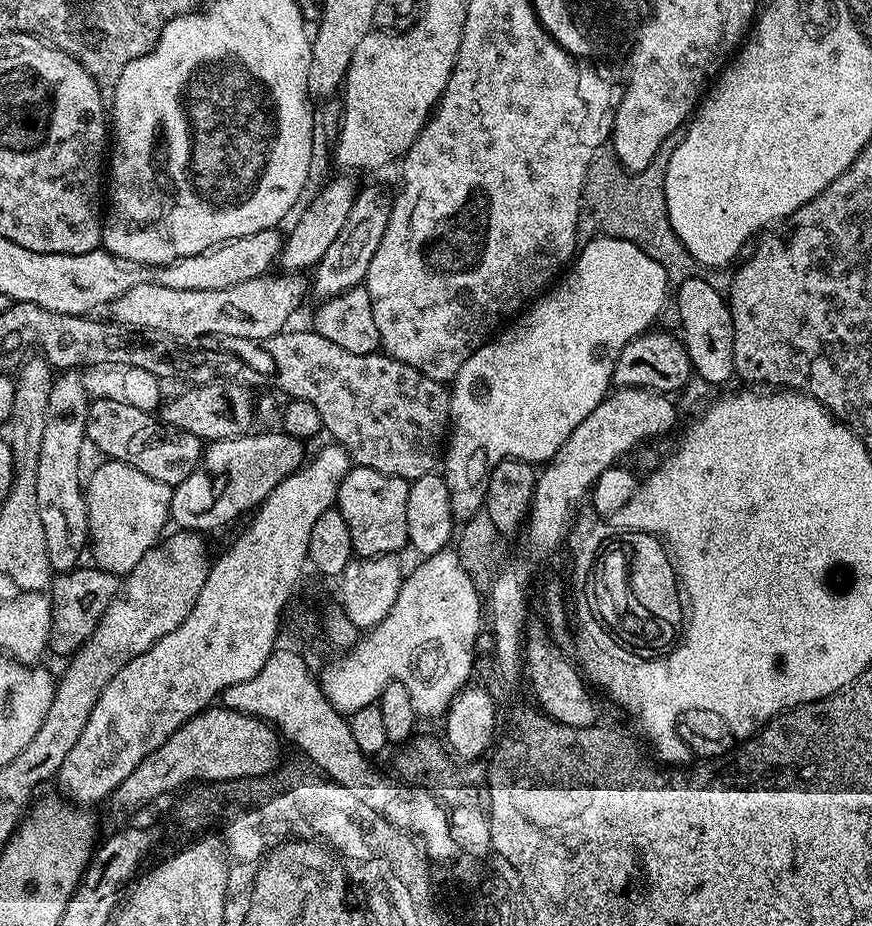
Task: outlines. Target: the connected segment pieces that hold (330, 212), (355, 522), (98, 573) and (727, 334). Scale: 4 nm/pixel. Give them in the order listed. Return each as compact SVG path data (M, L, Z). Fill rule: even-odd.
M336 174L332 181L309 202L299 209L300 217L291 221L292 229L287 229L284 248L280 252L279 267L288 274L302 274L307 270L315 269L318 261L330 250L330 242L338 238L342 226L346 226L346 218L356 201L358 184L348 174ZM304 208L304 209L303 209ZM308 268L307 270L305 270Z
M359 466L348 469L346 478L340 483L335 507L349 527L352 551L357 557L396 556L409 547L406 530L408 486L409 481L387 476L378 470Z
M77 566L70 572L61 572L52 581L52 625L48 648L54 655L63 658L71 657L87 642L118 591L118 578L114 573L95 566L84 567Z
M688 274L683 277L680 289L675 289L674 304L680 315L679 335L692 363L693 373L708 384L724 384L733 379L734 366L734 322L728 309L725 293L720 292L708 280Z

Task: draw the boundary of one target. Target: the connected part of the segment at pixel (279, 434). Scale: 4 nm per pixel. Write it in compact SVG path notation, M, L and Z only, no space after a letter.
M283 430L275 431L253 431L251 434L235 436L229 440L211 441L200 457L200 465L190 474L190 478L186 478L172 489L171 519L174 524L176 522L175 527L189 532L209 534L208 532L214 531L215 528L238 519L243 512L251 513L253 509L263 504L270 490L278 486L278 482L282 482L287 476L293 476L301 464L305 463L305 445L293 436L287 436Z

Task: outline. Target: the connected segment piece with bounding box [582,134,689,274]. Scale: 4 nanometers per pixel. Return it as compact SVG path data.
M676 134L666 138L660 153L653 158L652 164L646 166L644 172L625 171L623 165L612 154L597 155L588 166L582 194L582 216L587 227L589 224L593 228L593 233L634 242L646 254L650 254L654 262L661 264L669 274L675 273L675 268L680 274L689 271L687 259L675 264L675 254L668 252L671 248L678 254L684 252L683 242L678 239L676 231L670 226L664 189L664 171L668 165L668 158L680 142L681 137Z

